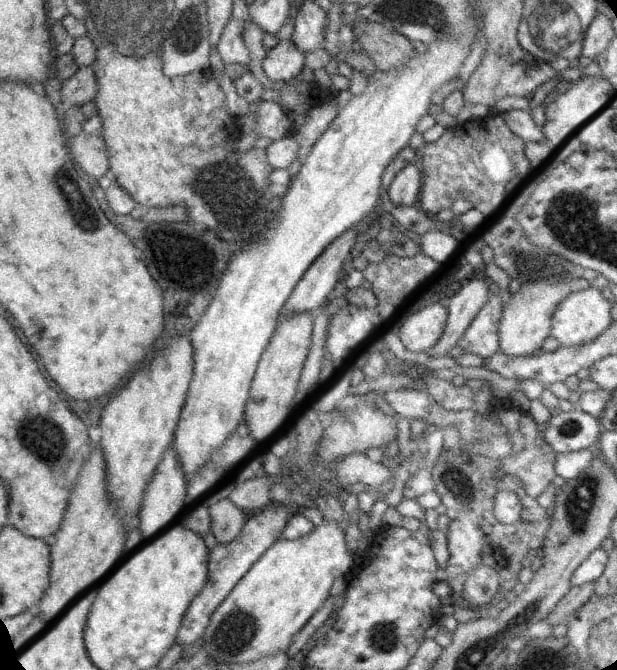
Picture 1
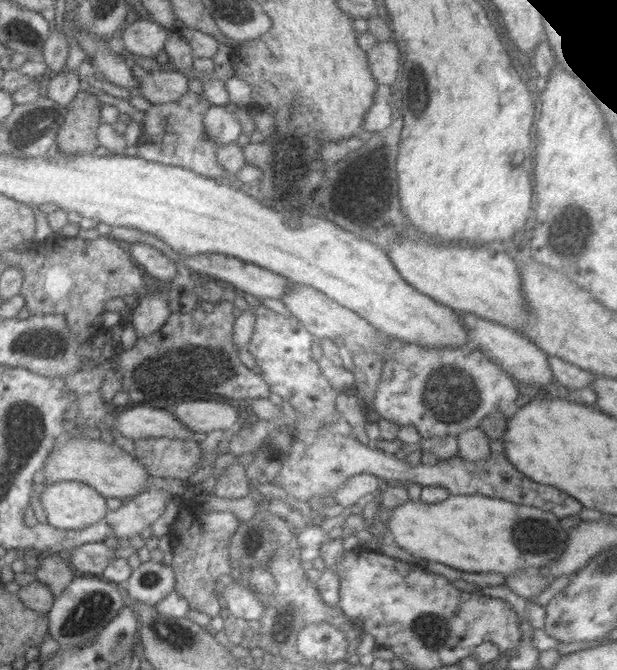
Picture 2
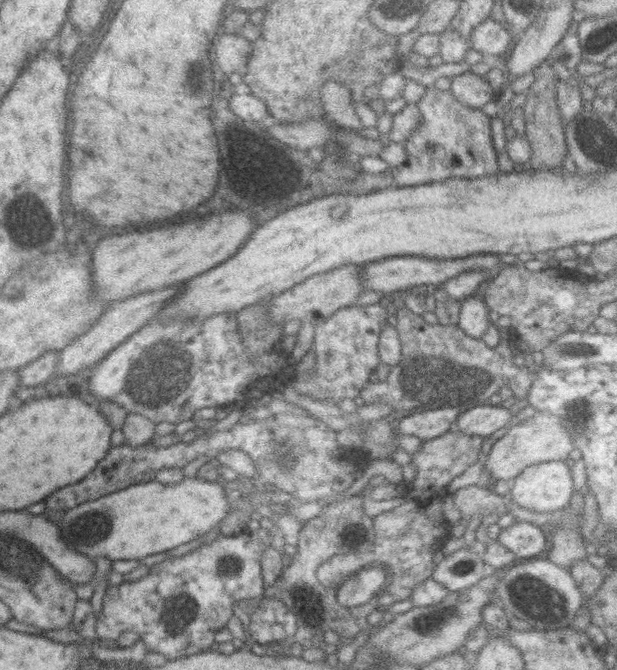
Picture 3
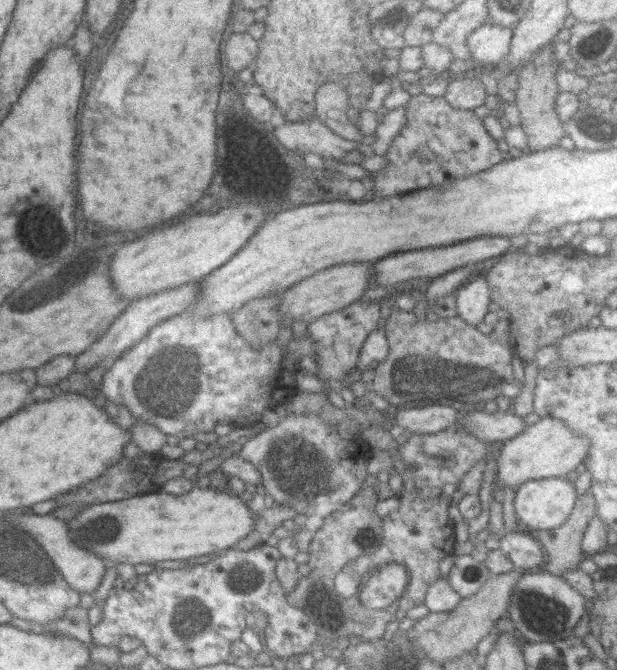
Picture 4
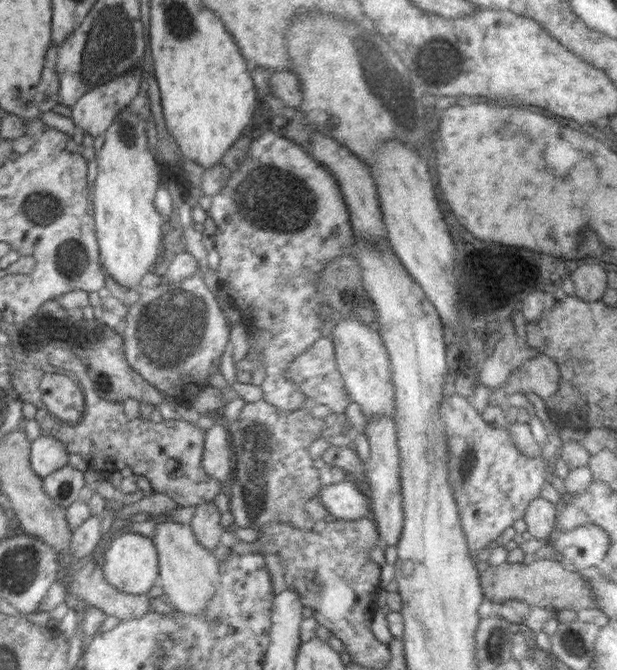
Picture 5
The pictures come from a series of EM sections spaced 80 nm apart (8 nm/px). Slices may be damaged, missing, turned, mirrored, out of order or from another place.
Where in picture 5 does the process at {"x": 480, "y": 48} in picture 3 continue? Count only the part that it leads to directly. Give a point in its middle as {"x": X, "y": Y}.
{"x": 581, "y": 548}

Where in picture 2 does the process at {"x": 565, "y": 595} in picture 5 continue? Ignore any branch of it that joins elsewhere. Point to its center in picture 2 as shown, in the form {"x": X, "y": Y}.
{"x": 78, "y": 136}

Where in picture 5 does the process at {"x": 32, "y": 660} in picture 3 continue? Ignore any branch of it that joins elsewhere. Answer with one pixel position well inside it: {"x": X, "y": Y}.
{"x": 13, "y": 36}

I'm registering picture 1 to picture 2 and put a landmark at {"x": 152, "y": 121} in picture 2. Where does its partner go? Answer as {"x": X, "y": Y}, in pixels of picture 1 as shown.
{"x": 316, "y": 79}

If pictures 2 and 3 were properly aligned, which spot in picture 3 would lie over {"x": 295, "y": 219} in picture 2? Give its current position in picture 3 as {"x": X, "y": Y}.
{"x": 333, "y": 207}

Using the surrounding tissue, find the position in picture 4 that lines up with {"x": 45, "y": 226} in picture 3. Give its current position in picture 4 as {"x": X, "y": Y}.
{"x": 56, "y": 239}

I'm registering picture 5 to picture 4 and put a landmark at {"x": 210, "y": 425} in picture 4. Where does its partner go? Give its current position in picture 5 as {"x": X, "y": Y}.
{"x": 219, "y": 240}

